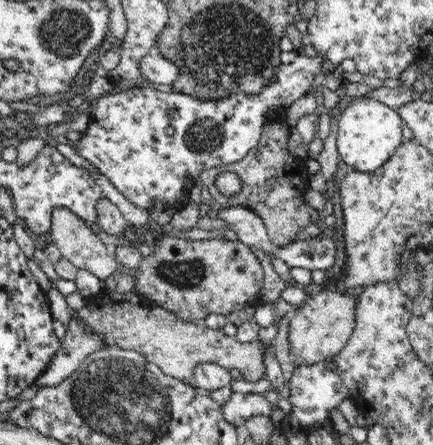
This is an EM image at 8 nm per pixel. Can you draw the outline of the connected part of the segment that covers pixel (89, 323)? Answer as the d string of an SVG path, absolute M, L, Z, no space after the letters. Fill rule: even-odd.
M135 293L109 294L102 299L92 297L82 308L72 310L71 315L79 319L87 331L97 333L103 339L104 347L118 346L137 351L166 375L187 384L193 379L194 368L206 362L221 365L227 370L238 369L247 381L256 382L265 377L263 355L267 347L258 339L240 343L235 336L224 334L222 329L186 322L170 310Z

